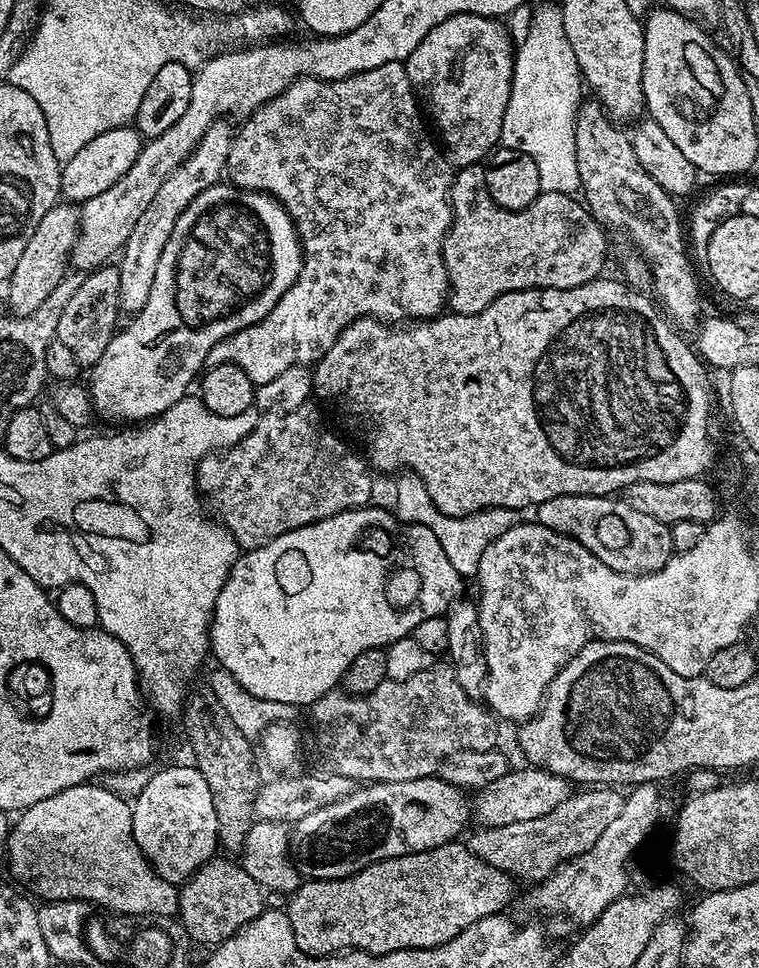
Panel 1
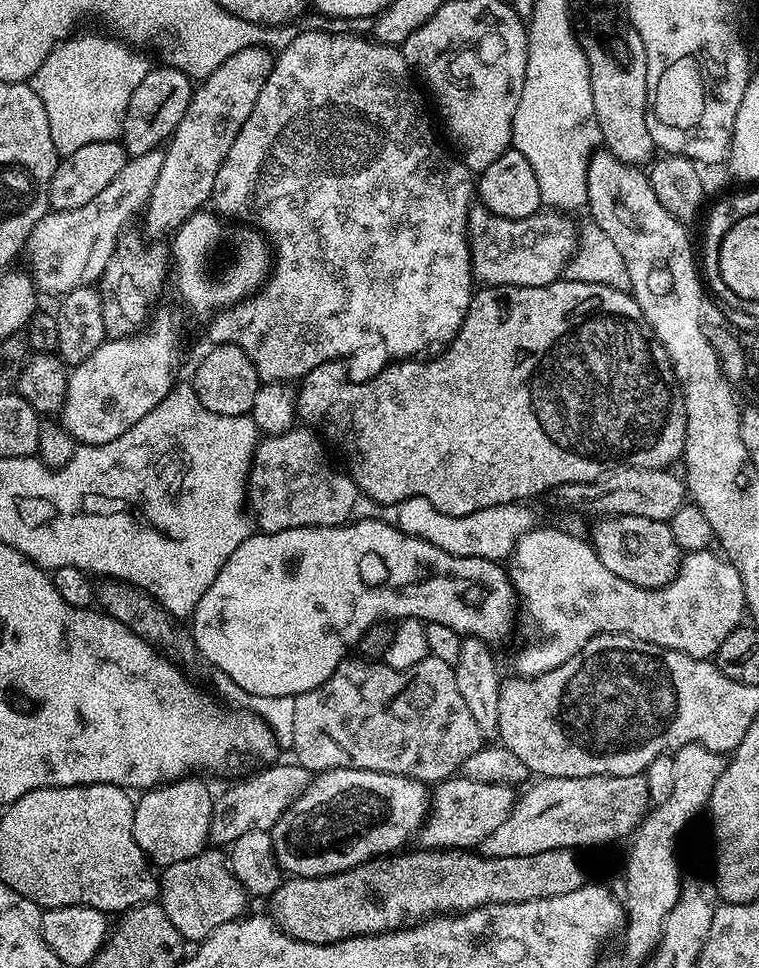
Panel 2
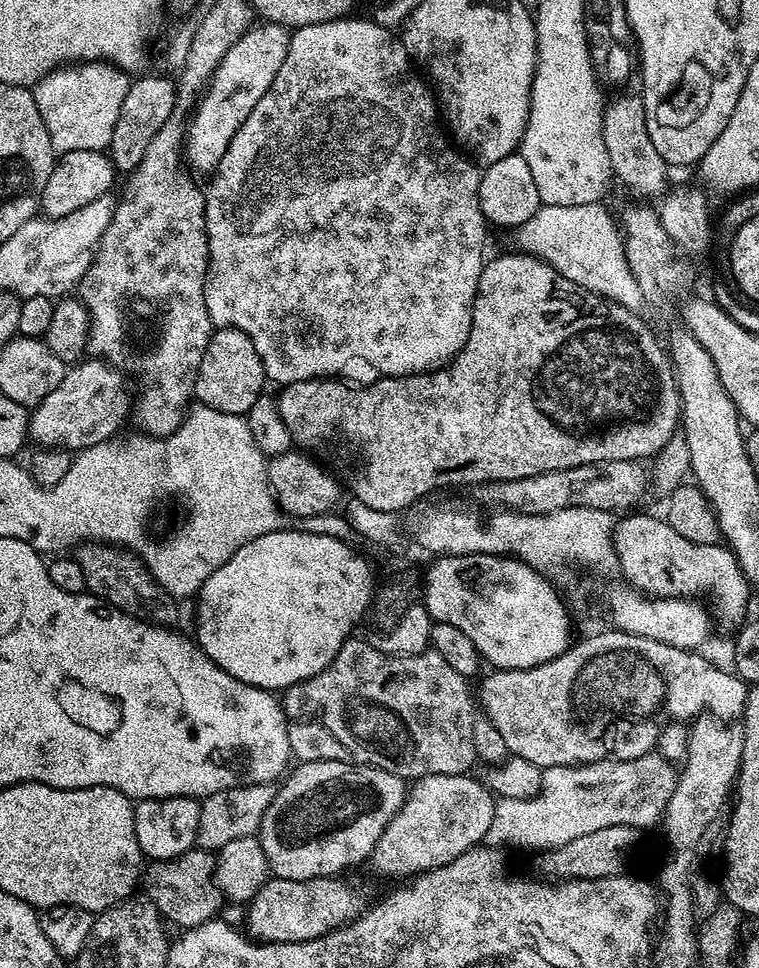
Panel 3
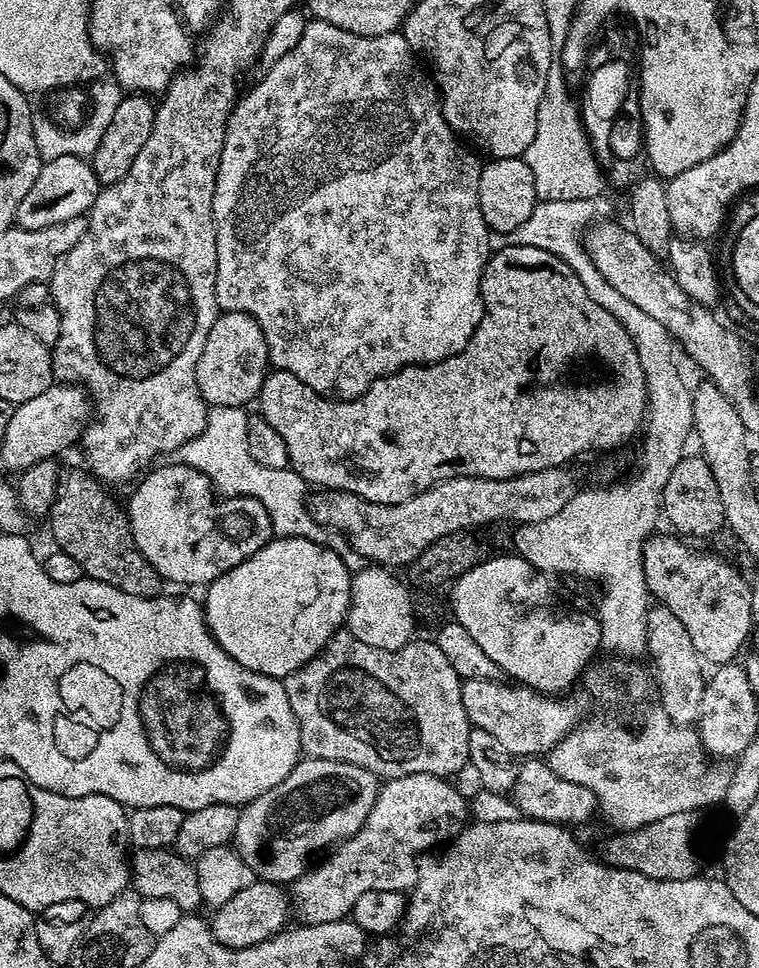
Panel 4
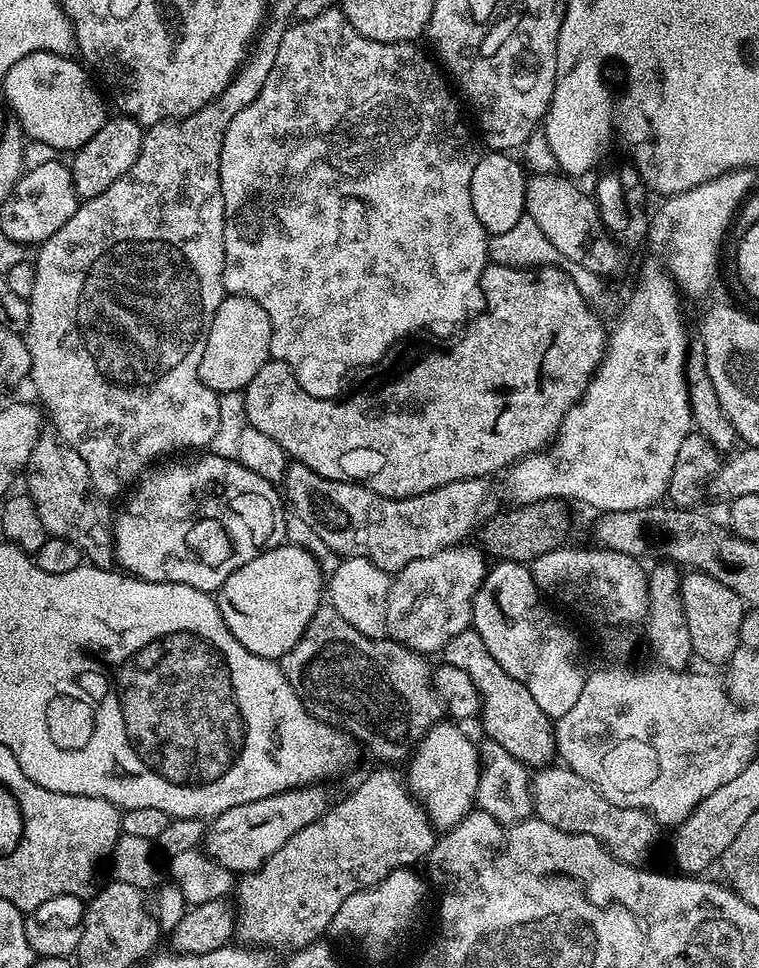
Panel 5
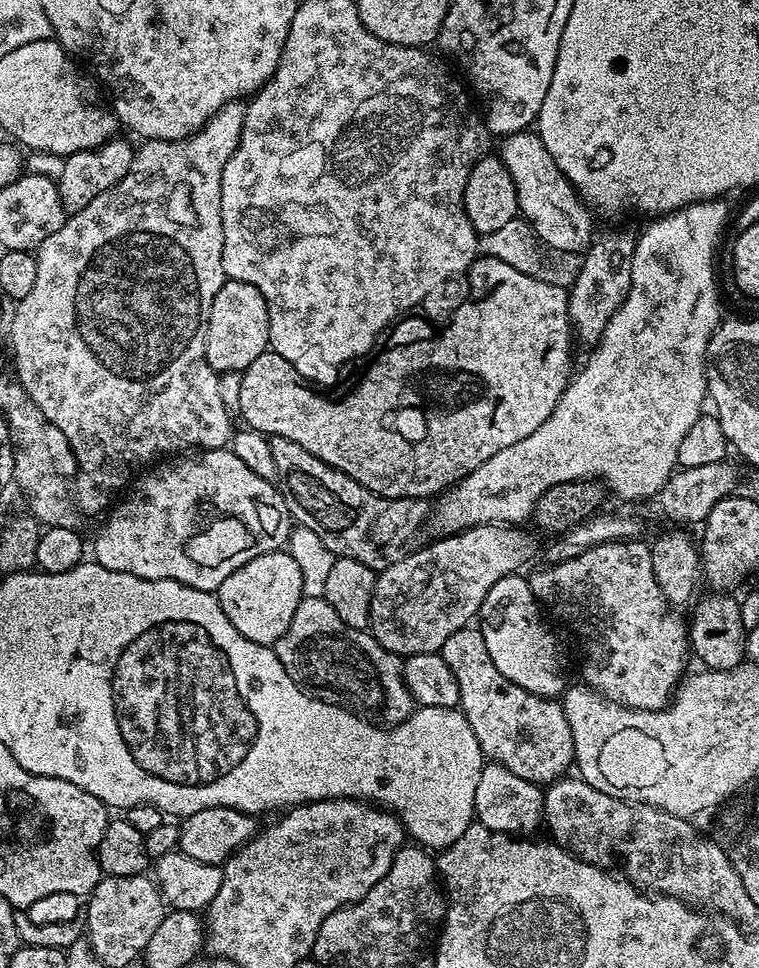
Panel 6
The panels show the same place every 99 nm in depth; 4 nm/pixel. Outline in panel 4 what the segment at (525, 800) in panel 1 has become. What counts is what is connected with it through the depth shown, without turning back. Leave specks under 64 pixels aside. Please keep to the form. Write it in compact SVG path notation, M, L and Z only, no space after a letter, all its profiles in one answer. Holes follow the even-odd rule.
M406 774L402 778L384 780L363 826L351 838L335 845L323 857L325 860L321 864L313 863L308 871L291 882L290 908L295 919L297 916L301 925L338 922L351 913L354 902L358 902L362 894L404 892L404 880L413 879L412 867L415 866L416 859L423 852L430 851L435 844L443 845L451 841L453 835L469 823L468 804L452 783L451 779L434 774Z

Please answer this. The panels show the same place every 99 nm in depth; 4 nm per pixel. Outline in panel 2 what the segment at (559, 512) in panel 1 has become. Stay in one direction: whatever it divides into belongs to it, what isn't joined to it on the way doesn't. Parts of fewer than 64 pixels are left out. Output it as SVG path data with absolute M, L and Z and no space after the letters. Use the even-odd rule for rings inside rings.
M605 516L597 519L595 523L590 543L595 548L598 558L602 558L602 566L618 574L618 578L626 578L626 582L634 582L634 586L643 588L664 588L680 572L682 553L674 542L671 527L665 521L641 516Z

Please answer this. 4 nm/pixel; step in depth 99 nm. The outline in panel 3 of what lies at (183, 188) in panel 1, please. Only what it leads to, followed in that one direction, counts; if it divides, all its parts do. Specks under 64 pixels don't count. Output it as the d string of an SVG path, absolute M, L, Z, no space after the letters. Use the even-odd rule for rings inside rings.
M260 22L249 28L226 52L208 80L208 87L194 105L196 113L186 124L186 160L189 165L192 163L205 174L216 171L218 162L222 162L222 154L226 154L226 146L230 146L230 138L238 134L238 126L250 118L250 110L258 106L262 94L266 94L274 78L278 78L278 70L282 70L282 62L286 62L291 41L289 29L280 24Z

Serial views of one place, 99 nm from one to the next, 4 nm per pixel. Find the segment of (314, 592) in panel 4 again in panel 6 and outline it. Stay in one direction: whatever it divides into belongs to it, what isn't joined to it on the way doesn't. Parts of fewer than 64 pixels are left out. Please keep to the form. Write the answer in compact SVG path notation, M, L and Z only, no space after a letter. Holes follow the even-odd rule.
M286 550L262 554L246 562L246 566L234 570L218 589L220 608L226 618L234 622L234 630L250 638L250 642L269 646L275 645L276 640L286 634L303 596L302 570L298 570L298 562L294 562Z

